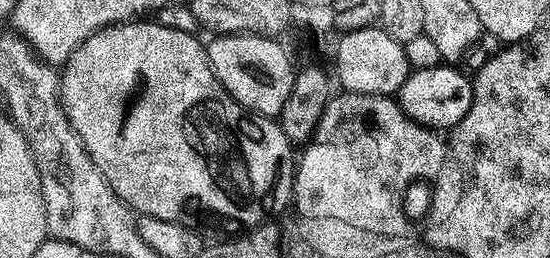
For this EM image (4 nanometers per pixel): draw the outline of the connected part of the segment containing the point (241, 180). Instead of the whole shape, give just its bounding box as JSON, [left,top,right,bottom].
[59,18,295,229]

